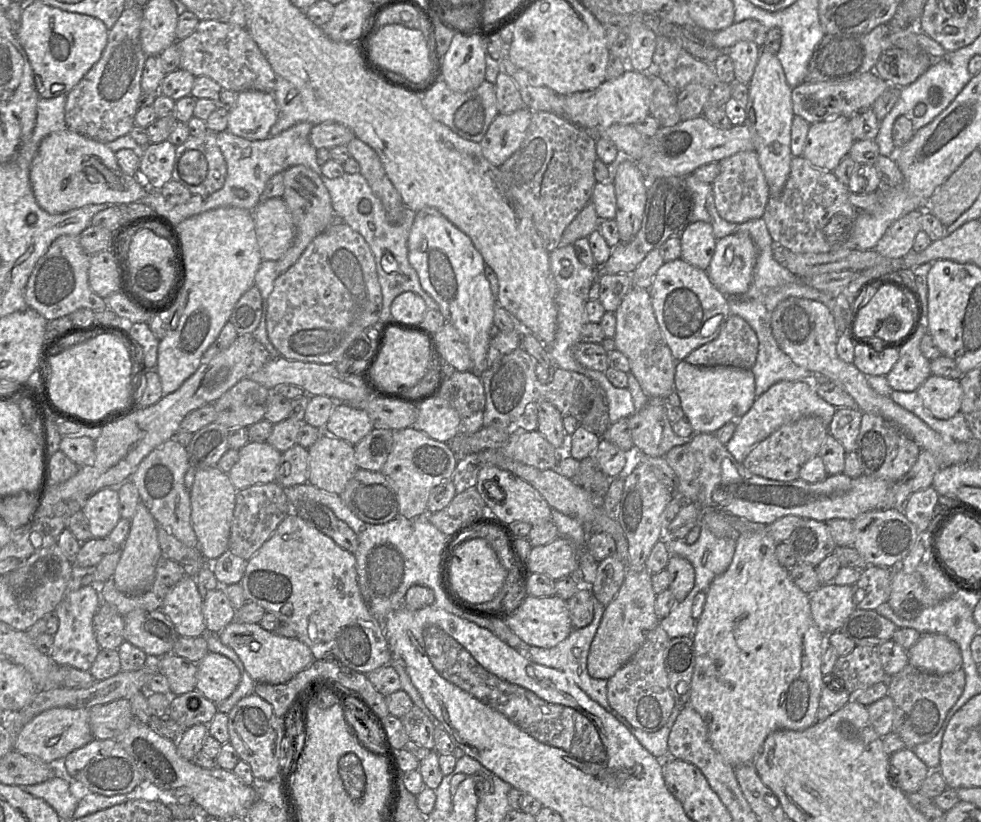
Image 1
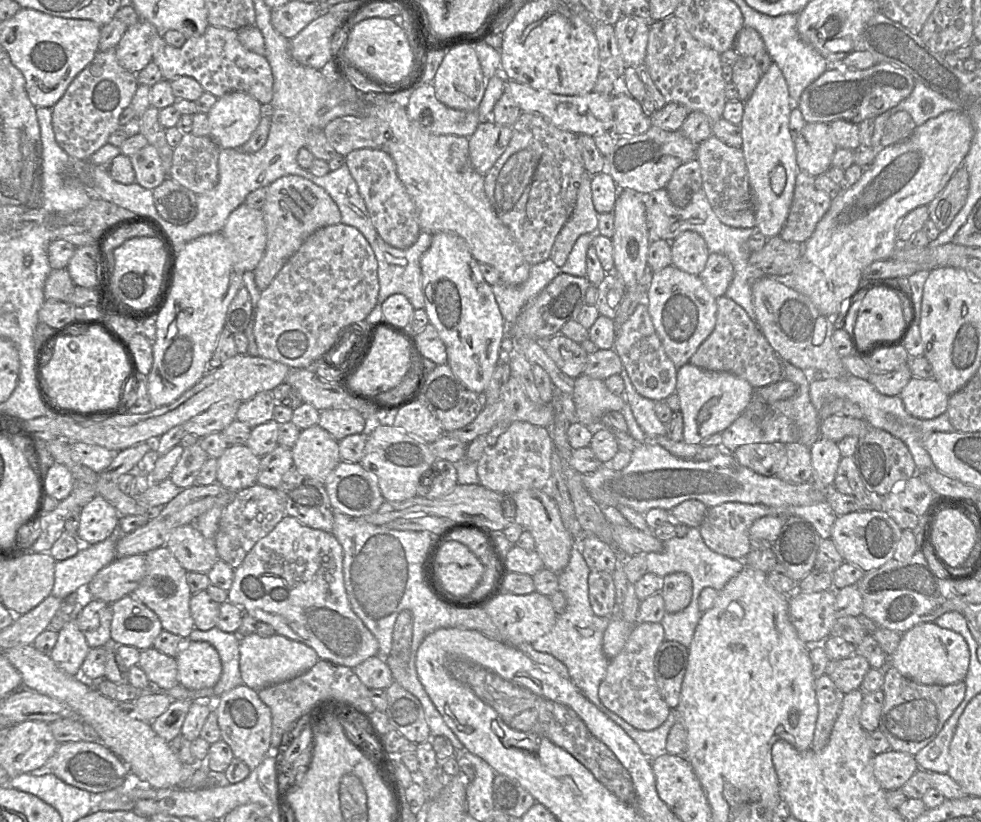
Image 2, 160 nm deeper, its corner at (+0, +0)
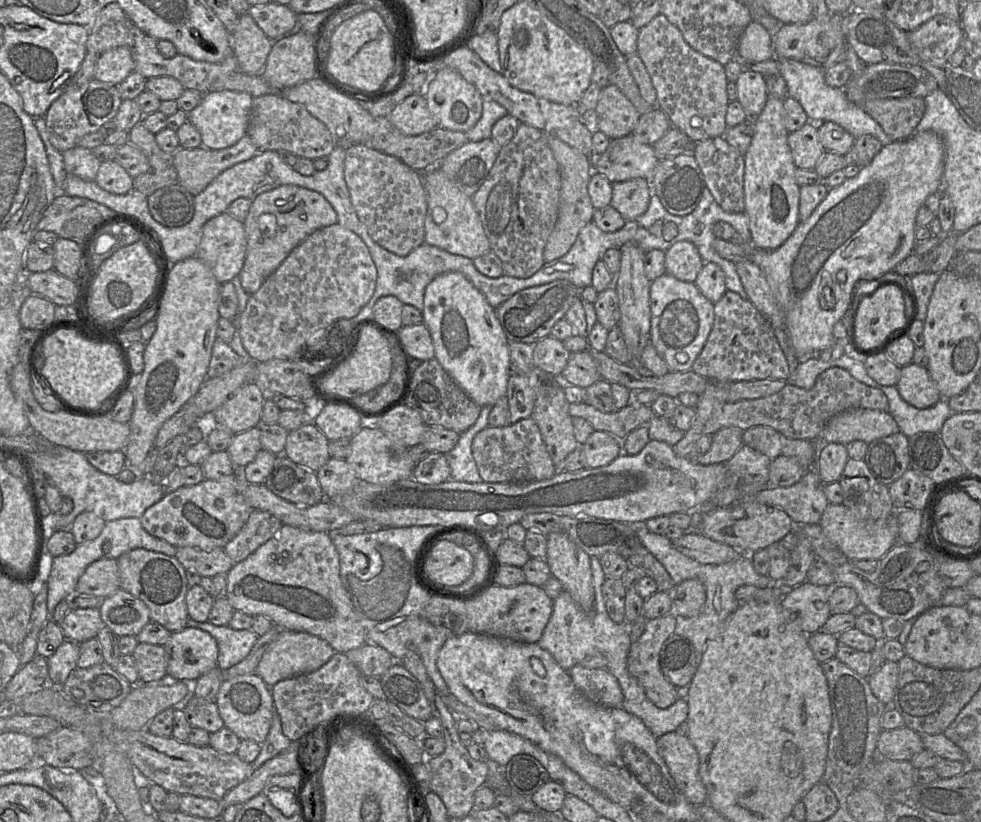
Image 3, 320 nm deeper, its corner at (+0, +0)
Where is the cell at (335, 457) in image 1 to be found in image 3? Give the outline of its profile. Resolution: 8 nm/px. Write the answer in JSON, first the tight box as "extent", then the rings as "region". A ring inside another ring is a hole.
{"extent":[284,423,330,472],"region":[[[314,423],[289,431],[284,455],[312,472],[319,471],[330,459],[329,440]]]}

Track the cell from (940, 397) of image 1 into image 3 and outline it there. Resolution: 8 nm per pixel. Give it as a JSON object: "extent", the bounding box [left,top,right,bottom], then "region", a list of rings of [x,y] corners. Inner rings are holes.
{"extent":[896,362,942,409],"region":[[[913,362],[901,367],[901,377],[896,387],[908,404],[919,409],[931,407],[942,399],[927,368]]]}

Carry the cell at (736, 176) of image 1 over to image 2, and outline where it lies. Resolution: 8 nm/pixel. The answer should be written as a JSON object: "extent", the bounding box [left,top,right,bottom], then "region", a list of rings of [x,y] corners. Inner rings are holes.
{"extent":[696,134,755,228],"region":[[[712,134],[698,144],[696,160],[701,167],[702,188],[718,219],[734,228],[755,227],[754,203],[742,149],[731,147]]]}

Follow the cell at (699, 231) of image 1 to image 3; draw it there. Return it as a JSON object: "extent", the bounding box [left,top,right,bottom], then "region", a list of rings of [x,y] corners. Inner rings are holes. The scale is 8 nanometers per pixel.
{"extent":[665,241,704,283],"region":[[[678,241],[665,253],[666,273],[678,280],[694,283],[704,266],[697,247],[689,241]]]}

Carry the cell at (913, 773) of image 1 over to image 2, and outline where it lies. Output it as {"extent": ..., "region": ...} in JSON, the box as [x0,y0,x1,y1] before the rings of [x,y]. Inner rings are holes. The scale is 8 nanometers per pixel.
{"extent":[872,749,919,791],"region":[[[891,749],[874,755],[872,766],[877,781],[885,791],[901,788],[919,769],[912,755]]]}

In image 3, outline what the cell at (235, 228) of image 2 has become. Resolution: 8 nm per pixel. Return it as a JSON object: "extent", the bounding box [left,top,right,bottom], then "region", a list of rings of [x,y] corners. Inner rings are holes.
{"extent":[195,213,246,283],"region":[[[222,213],[208,220],[195,257],[204,262],[219,283],[239,275],[246,257],[243,222]]]}

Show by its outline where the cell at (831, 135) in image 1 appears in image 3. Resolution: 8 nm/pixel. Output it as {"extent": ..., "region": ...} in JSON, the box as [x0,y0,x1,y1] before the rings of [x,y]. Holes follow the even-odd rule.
{"extent":[788,122,826,170],"region":[[[808,122],[801,129],[790,132],[788,145],[796,167],[812,170],[826,152],[823,148],[817,123]]]}

